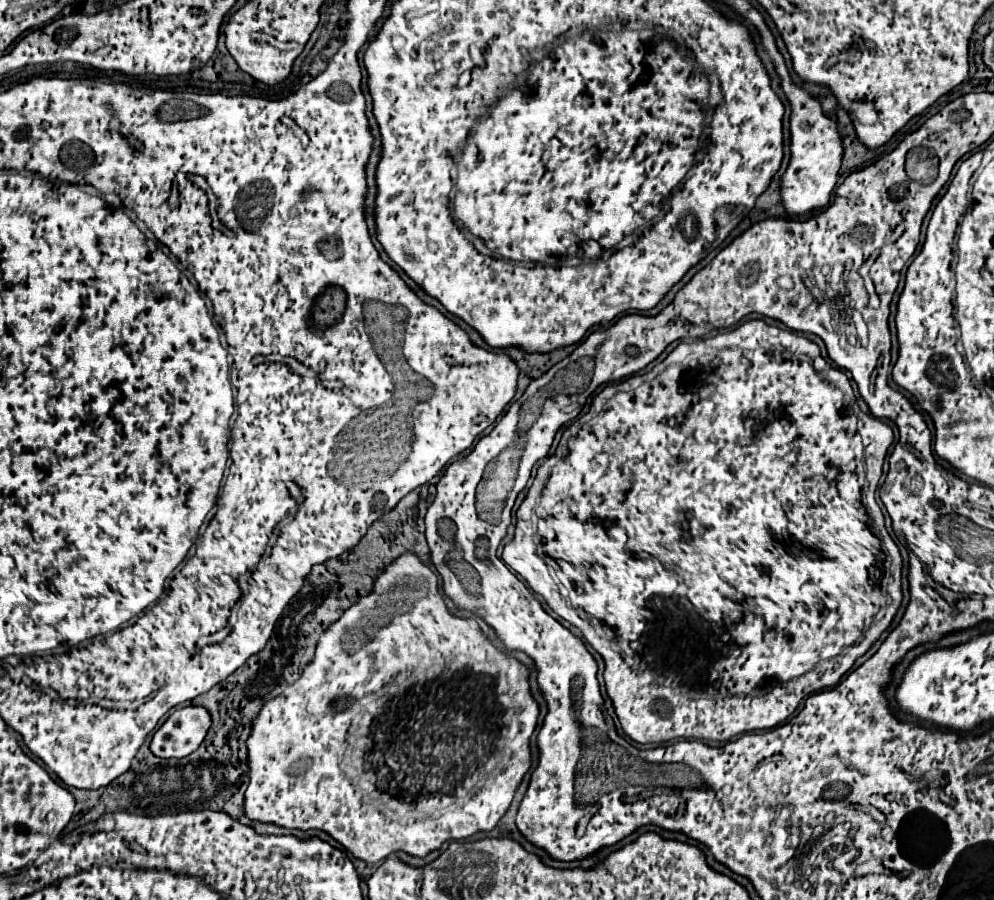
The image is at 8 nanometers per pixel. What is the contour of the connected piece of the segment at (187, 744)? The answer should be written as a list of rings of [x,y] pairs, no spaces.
[[[180,708],[156,730],[150,752],[158,758],[186,758],[202,744],[208,728],[210,714],[206,708]]]

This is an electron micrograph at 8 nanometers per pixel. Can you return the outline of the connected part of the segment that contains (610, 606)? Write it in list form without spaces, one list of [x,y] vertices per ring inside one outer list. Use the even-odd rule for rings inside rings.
[[[756,318],[756,320],[748,320],[748,322],[744,322],[744,324],[740,324],[740,326],[738,326],[738,328],[734,328],[734,330],[730,330],[730,332],[724,332],[724,334],[718,334],[718,336],[712,336],[712,338],[702,338],[702,340],[700,340],[700,342],[692,342],[692,344],[684,344],[684,342],[680,342],[680,344],[678,344],[678,346],[676,346],[676,348],[674,348],[674,350],[672,350],[672,352],[670,352],[670,354],[668,354],[668,356],[666,356],[666,358],[664,358],[664,360],[662,360],[662,362],[660,362],[660,364],[658,364],[658,366],[654,366],[654,368],[652,368],[652,370],[650,370],[650,372],[646,372],[646,374],[634,374],[634,376],[630,376],[630,378],[626,378],[626,380],[622,380],[622,382],[618,382],[618,384],[612,384],[612,386],[608,386],[608,388],[604,388],[604,392],[600,392],[600,396],[596,396],[596,398],[594,398],[594,402],[592,402],[592,406],[590,406],[590,412],[588,412],[588,414],[584,414],[584,416],[580,416],[580,418],[578,418],[578,420],[574,420],[574,424],[570,424],[570,426],[568,426],[568,428],[566,428],[566,431],[565,431],[565,432],[564,432],[564,433],[563,433],[563,436],[562,436],[562,438],[561,438],[561,440],[560,440],[560,442],[559,442],[559,446],[558,446],[558,449],[559,449],[559,450],[561,450],[561,452],[562,452],[562,453],[563,453],[563,452],[564,452],[564,451],[563,451],[563,450],[565,450],[565,449],[566,449],[566,454],[564,454],[564,456],[562,456],[562,458],[558,458],[558,454],[556,454],[556,452],[554,452],[554,454],[552,454],[552,456],[550,456],[550,458],[548,458],[548,460],[544,460],[544,462],[542,462],[542,464],[540,464],[540,468],[538,468],[538,474],[536,474],[536,478],[534,478],[534,482],[532,482],[532,486],[530,486],[530,490],[528,490],[528,494],[526,494],[526,498],[524,498],[524,502],[522,502],[522,504],[520,504],[520,508],[518,508],[518,514],[516,514],[516,534],[514,534],[514,540],[512,540],[512,542],[510,542],[510,544],[506,544],[506,546],[504,546],[504,552],[502,552],[502,560],[504,560],[504,562],[506,562],[506,564],[508,564],[508,566],[512,566],[512,570],[516,570],[516,572],[518,572],[518,574],[520,574],[520,576],[522,576],[522,578],[524,578],[524,580],[526,580],[526,582],[528,582],[528,586],[530,586],[530,588],[532,588],[532,590],[534,590],[534,592],[536,592],[536,594],[540,594],[540,596],[542,596],[542,598],[544,598],[544,600],[546,600],[546,604],[548,604],[548,606],[550,606],[550,608],[552,608],[552,610],[554,610],[554,612],[556,612],[556,614],[558,614],[558,616],[560,616],[560,618],[564,618],[564,620],[566,620],[566,622],[570,622],[570,624],[574,624],[574,626],[576,626],[576,628],[580,628],[580,630],[582,630],[582,634],[584,634],[584,638],[586,638],[586,640],[588,640],[588,642],[590,642],[590,646],[592,646],[592,648],[594,648],[594,650],[596,650],[596,652],[598,652],[598,654],[600,654],[600,656],[602,656],[602,658],[604,658],[604,662],[606,662],[606,670],[604,670],[604,682],[606,682],[606,692],[608,692],[608,696],[610,696],[610,700],[612,700],[612,704],[614,704],[614,710],[616,710],[616,716],[618,716],[618,720],[620,720],[620,726],[622,726],[622,730],[624,730],[624,732],[626,732],[626,734],[628,734],[628,736],[630,736],[630,738],[632,738],[632,740],[634,740],[634,742],[638,742],[638,744],[660,744],[660,742],[668,742],[668,740],[674,740],[674,738],[682,738],[682,736],[686,736],[686,738],[696,738],[696,740],[730,740],[730,738],[734,738],[734,736],[740,736],[740,734],[746,734],[746,732],[754,732],[754,730],[770,730],[770,728],[774,728],[774,726],[778,726],[778,724],[782,724],[782,722],[784,722],[784,720],[786,720],[786,718],[788,718],[788,716],[792,716],[792,714],[794,714],[794,710],[796,710],[796,708],[798,708],[798,704],[800,704],[800,700],[802,700],[802,698],[806,698],[806,696],[810,696],[810,694],[812,694],[812,692],[818,692],[818,690],[824,690],[824,688],[832,688],[832,686],[834,686],[834,684],[838,684],[838,682],[840,682],[840,678],[842,678],[842,676],[844,676],[844,674],[846,674],[846,672],[848,672],[848,670],[850,670],[850,668],[852,668],[852,666],[854,666],[854,662],[856,662],[856,660],[858,660],[858,658],[860,658],[860,656],[864,656],[864,654],[866,654],[866,652],[868,652],[868,650],[870,650],[870,646],[872,646],[872,644],[874,644],[874,642],[876,642],[876,640],[878,640],[878,638],[880,638],[880,636],[882,636],[882,632],[884,632],[884,630],[886,630],[886,628],[888,628],[888,626],[890,626],[890,624],[892,624],[892,620],[894,620],[894,616],[896,616],[896,612],[898,612],[898,608],[900,608],[900,604],[902,604],[902,556],[901,556],[901,554],[900,554],[900,550],[899,550],[899,548],[898,548],[898,546],[897,546],[897,545],[896,545],[896,544],[894,544],[894,540],[892,540],[892,538],[890,538],[890,535],[889,535],[889,534],[888,534],[888,532],[887,532],[887,530],[886,530],[886,527],[885,527],[885,522],[884,522],[884,516],[883,516],[883,513],[882,513],[882,511],[881,511],[881,509],[880,509],[880,507],[879,507],[879,505],[878,505],[878,504],[877,504],[877,502],[876,502],[876,499],[875,499],[875,491],[876,491],[876,490],[877,490],[877,488],[878,488],[878,483],[879,483],[879,480],[880,480],[880,477],[881,477],[881,475],[882,475],[882,472],[883,472],[883,470],[882,470],[882,469],[883,469],[883,468],[882,468],[882,467],[883,467],[883,465],[884,465],[884,458],[886,458],[886,452],[888,452],[888,448],[890,448],[890,444],[892,444],[892,440],[894,440],[894,434],[892,434],[892,428],[890,428],[890,426],[888,426],[888,424],[884,424],[884,422],[882,422],[882,420],[878,420],[878,418],[874,418],[874,416],[870,416],[870,414],[864,414],[864,412],[862,412],[862,410],[860,410],[860,406],[856,406],[856,398],[854,398],[854,392],[852,392],[852,386],[850,386],[850,380],[848,380],[848,378],[846,378],[846,374],[844,374],[844,372],[840,372],[840,370],[838,370],[838,368],[834,368],[834,366],[830,366],[830,364],[828,364],[828,362],[826,362],[826,360],[824,360],[824,358],[822,358],[822,356],[820,356],[820,348],[818,348],[818,346],[816,346],[816,344],[814,344],[814,342],[812,342],[812,340],[808,340],[808,338],[804,338],[804,336],[800,336],[800,334],[794,334],[794,332],[790,332],[790,330],[782,330],[782,328],[778,328],[778,326],[770,326],[770,324],[766,324],[766,322],[764,322],[764,320],[760,320],[760,318]],[[578,558],[586,558],[586,562],[590,562],[590,566],[582,566],[582,562],[580,562],[580,560],[578,560]],[[876,620],[878,620],[878,622],[882,622],[882,628],[874,628],[874,622],[876,622]]]

